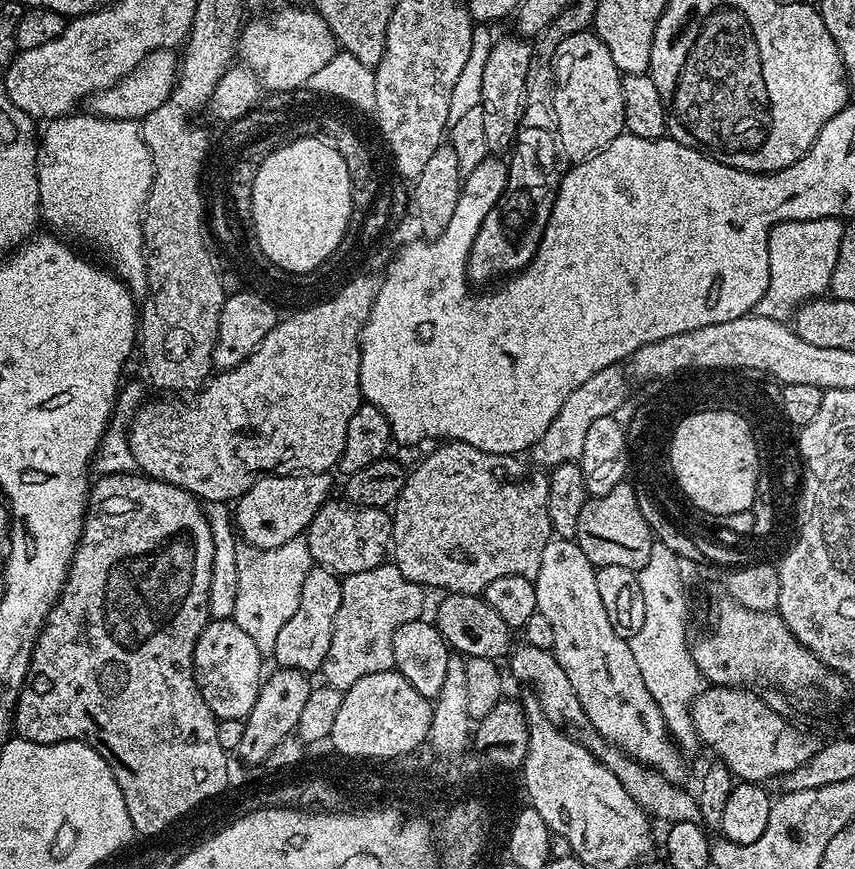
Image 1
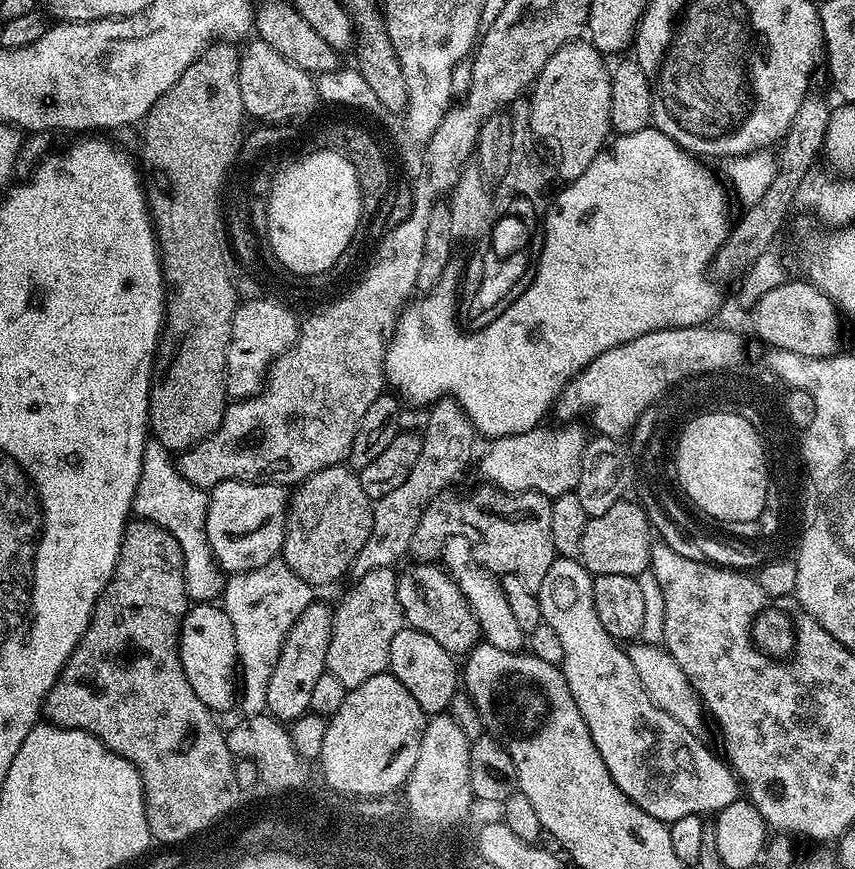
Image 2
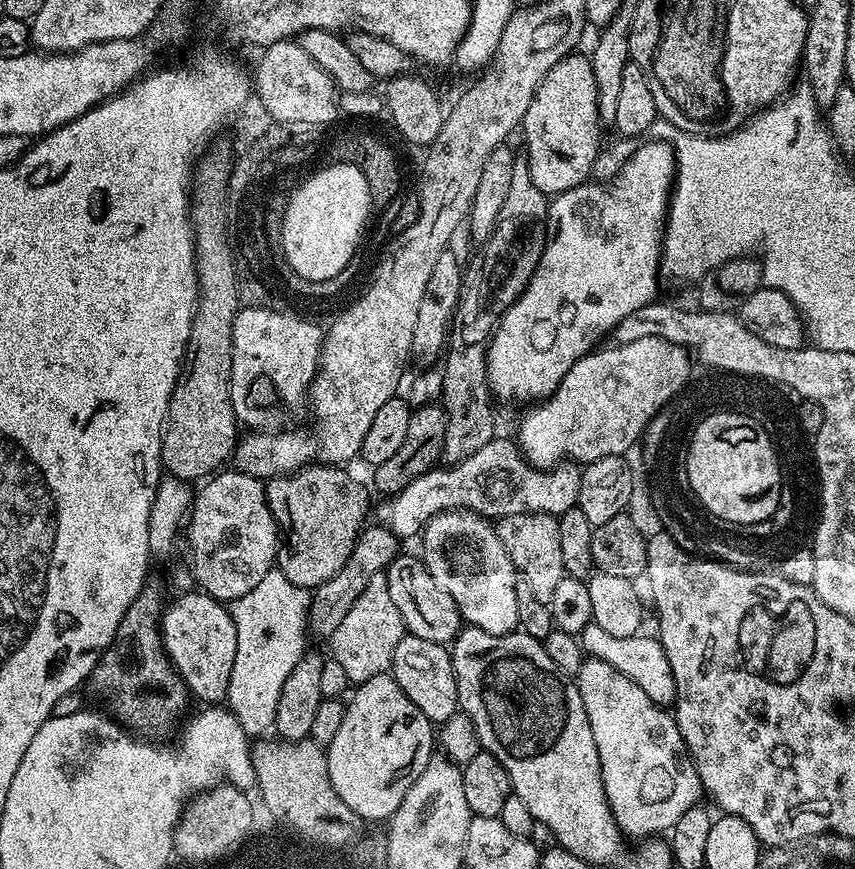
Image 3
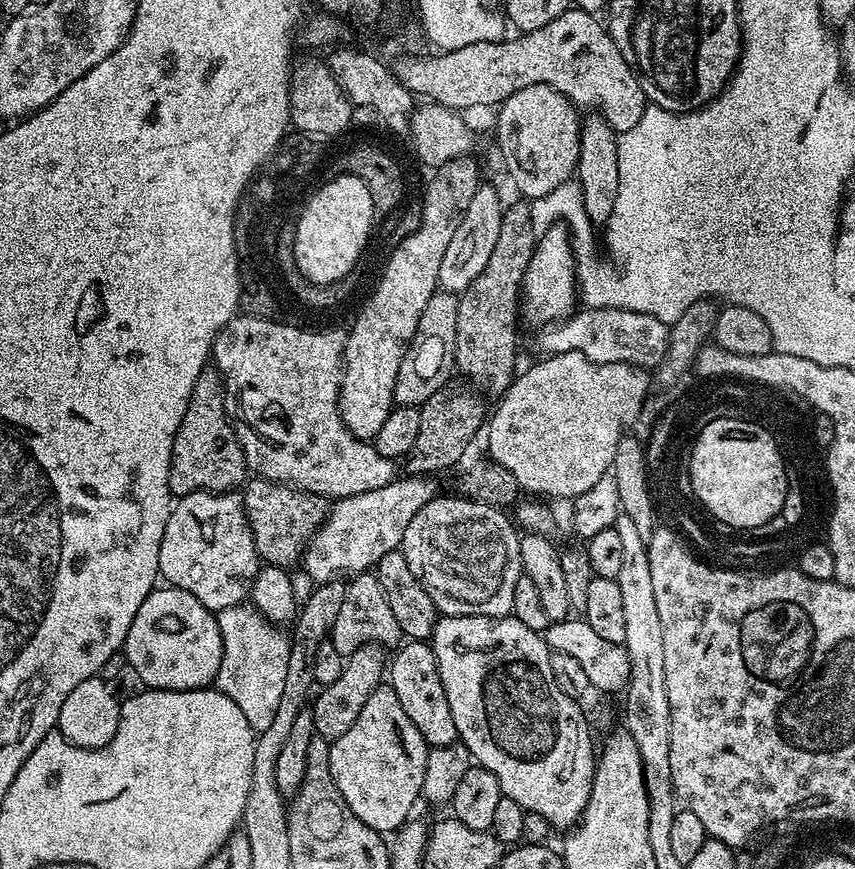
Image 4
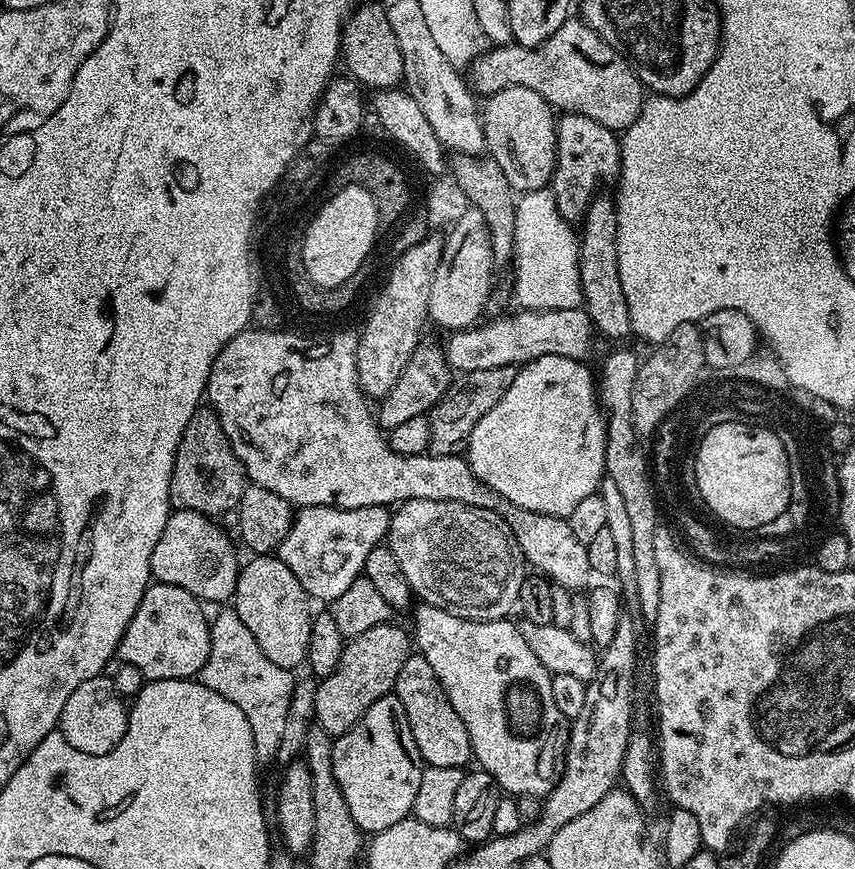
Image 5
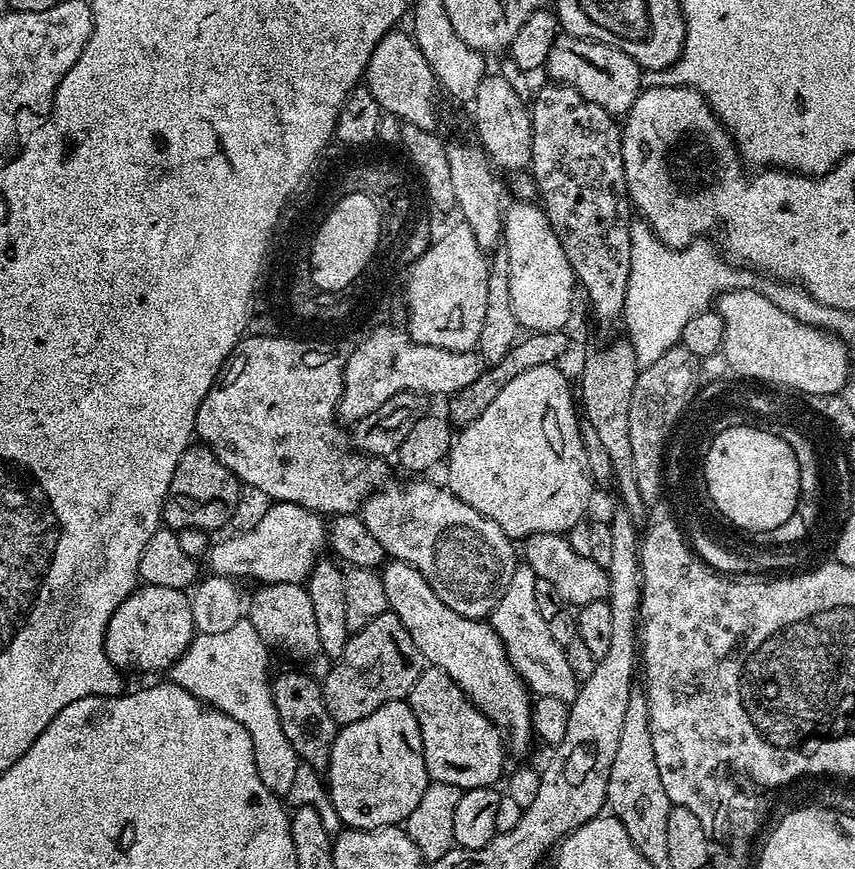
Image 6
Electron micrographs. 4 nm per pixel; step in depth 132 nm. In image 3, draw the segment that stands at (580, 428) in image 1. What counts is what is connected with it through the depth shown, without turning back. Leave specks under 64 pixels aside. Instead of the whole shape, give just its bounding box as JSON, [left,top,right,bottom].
[376,438,581,538]

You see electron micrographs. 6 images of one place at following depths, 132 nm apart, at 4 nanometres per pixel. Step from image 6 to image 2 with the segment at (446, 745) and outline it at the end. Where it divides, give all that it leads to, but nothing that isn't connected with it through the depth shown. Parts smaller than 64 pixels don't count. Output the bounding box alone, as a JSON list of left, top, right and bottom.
[390,628,458,714]

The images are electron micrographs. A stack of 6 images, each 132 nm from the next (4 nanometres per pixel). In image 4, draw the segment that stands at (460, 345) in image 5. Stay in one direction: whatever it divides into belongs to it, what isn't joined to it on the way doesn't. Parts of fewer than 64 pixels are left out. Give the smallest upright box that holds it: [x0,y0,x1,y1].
[536,306,669,370]

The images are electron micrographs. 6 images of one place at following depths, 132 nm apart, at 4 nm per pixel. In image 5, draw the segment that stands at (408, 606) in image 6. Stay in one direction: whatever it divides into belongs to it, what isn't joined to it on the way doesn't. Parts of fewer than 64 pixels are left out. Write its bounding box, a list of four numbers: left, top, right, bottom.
[415,603,570,797]

